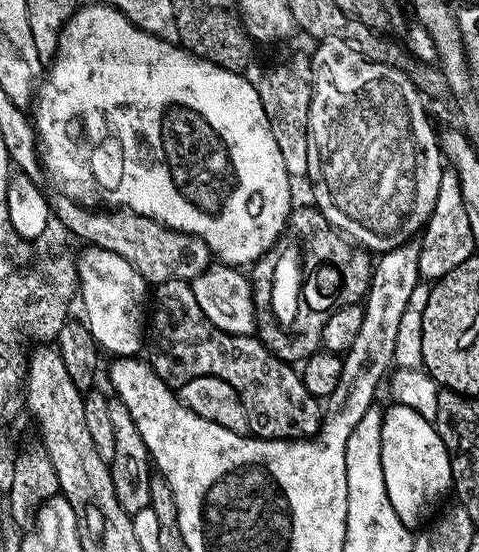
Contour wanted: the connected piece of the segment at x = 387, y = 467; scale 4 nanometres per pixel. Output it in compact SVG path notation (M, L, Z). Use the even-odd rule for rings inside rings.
M402 403L383 410L382 428L378 436L388 501L392 501L396 517L400 517L406 527L421 528L435 514L434 506L445 497L446 491L448 495L451 490L454 478L448 449L444 441L440 441L440 433L433 422Z

